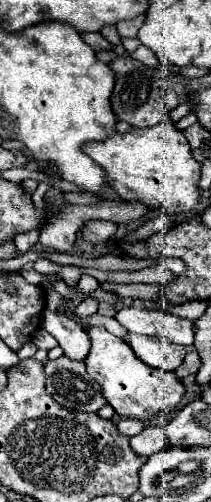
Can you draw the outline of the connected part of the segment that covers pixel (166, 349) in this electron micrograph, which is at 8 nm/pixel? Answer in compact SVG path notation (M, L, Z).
M126 333L124 341L134 349L136 357L144 361L150 367L164 369L164 371L174 371L180 367L186 349L162 339L162 337L146 337L146 335L136 335L136 333Z

